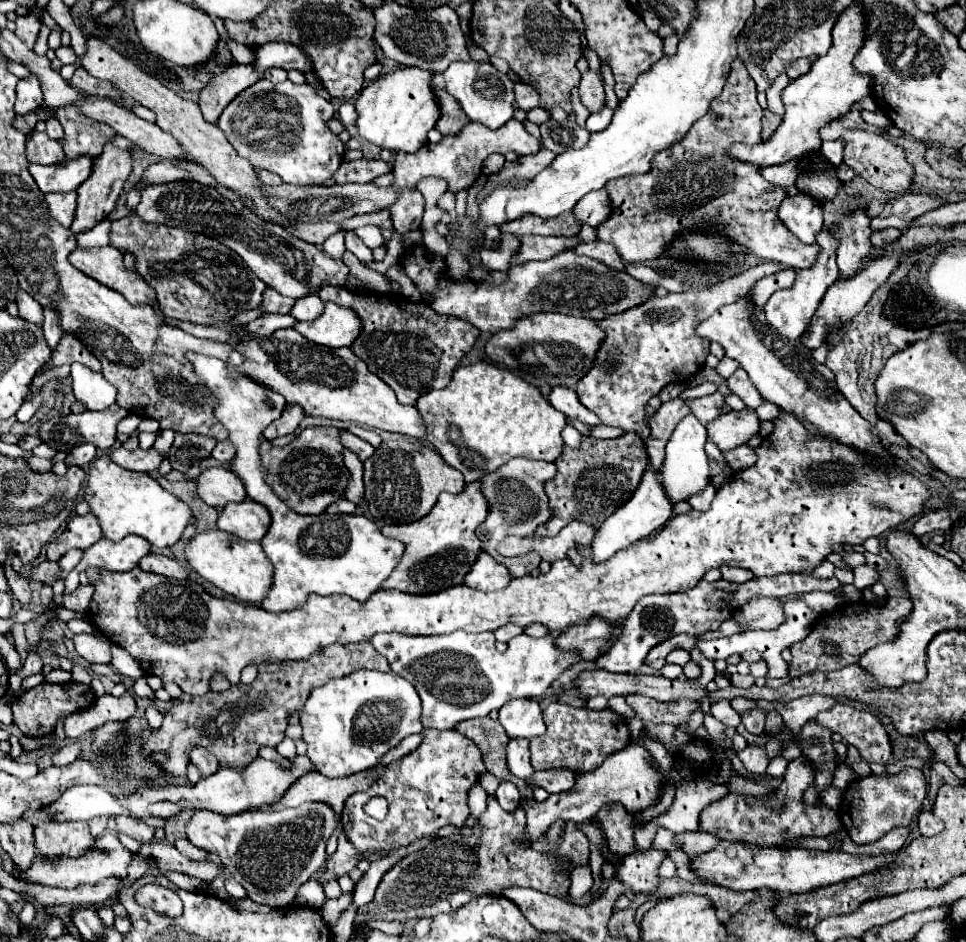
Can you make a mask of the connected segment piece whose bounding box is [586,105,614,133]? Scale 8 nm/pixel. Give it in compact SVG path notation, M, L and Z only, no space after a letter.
M604 105L602 111L596 111L596 113L592 113L592 115L588 117L588 121L586 121L586 129L588 129L590 133L604 129L604 127L610 123L612 113L614 113L614 111L612 111L608 105Z

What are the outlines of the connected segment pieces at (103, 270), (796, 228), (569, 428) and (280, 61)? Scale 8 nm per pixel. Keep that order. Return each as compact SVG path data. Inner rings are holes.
M110 245L100 249L76 249L70 255L70 263L84 275L124 295L132 305L156 303L154 289L136 271L126 269L122 263L122 251Z
M790 193L778 215L802 243L814 243L814 235L822 229L822 203L804 193Z
M566 423L564 431L562 431L562 439L564 439L564 443L566 443L568 447L578 449L578 447L580 447L580 441L582 441L582 435L574 429L574 425L572 425L572 423Z
M264 43L262 47L256 49L256 59L258 59L258 73L264 77L264 71L268 67L280 67L280 69L298 69L302 73L312 71L312 63L306 57L306 53L292 43Z

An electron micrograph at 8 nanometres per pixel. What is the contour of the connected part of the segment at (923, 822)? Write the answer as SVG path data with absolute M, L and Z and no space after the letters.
M920 811L916 821L918 821L920 835L936 835L938 831L944 829L944 823L938 817L934 817L930 811Z

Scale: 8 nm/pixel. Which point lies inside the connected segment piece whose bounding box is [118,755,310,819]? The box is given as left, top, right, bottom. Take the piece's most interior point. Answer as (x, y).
(262, 782)

